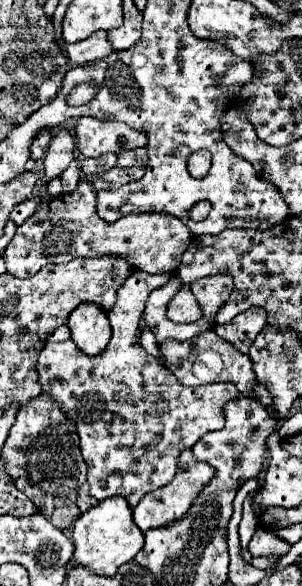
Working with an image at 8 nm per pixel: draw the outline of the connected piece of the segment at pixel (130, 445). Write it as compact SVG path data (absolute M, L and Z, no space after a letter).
M135 271L125 281L125 285L121 285L117 291L117 301L109 311L112 337L105 353L97 357L85 357L73 339L69 339L63 343L47 343L37 359L41 393L47 393L53 401L57 401L65 417L71 419L77 427L81 453L87 463L87 483L93 497L103 501L113 495L121 495L127 499L131 509L145 493L159 489L173 479L173 473L177 471L177 459L185 449L191 449L205 433L223 429L223 407L239 395L237 385L231 381L203 387L185 387L173 377L173 373L169 373L169 369L159 365L159 361L141 347L137 331L145 301L153 289L163 287L171 277L173 273L151 275L145 271Z

